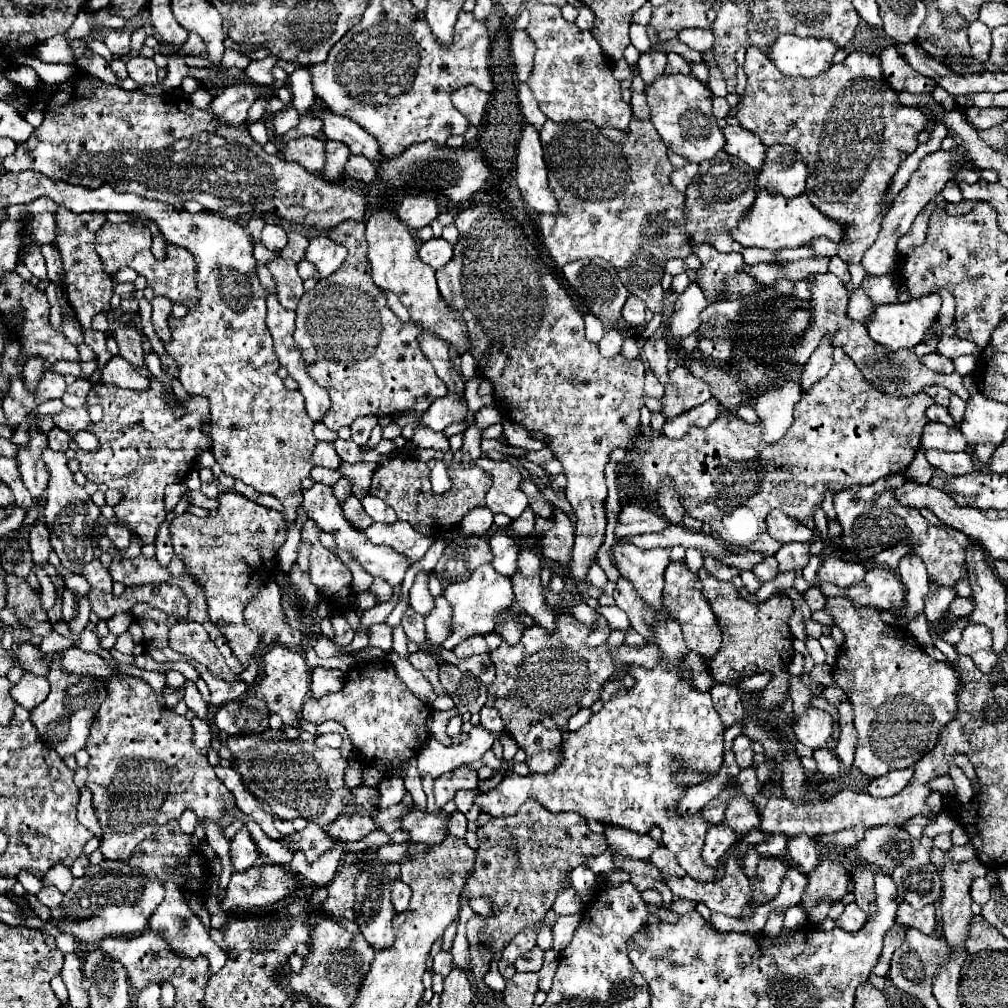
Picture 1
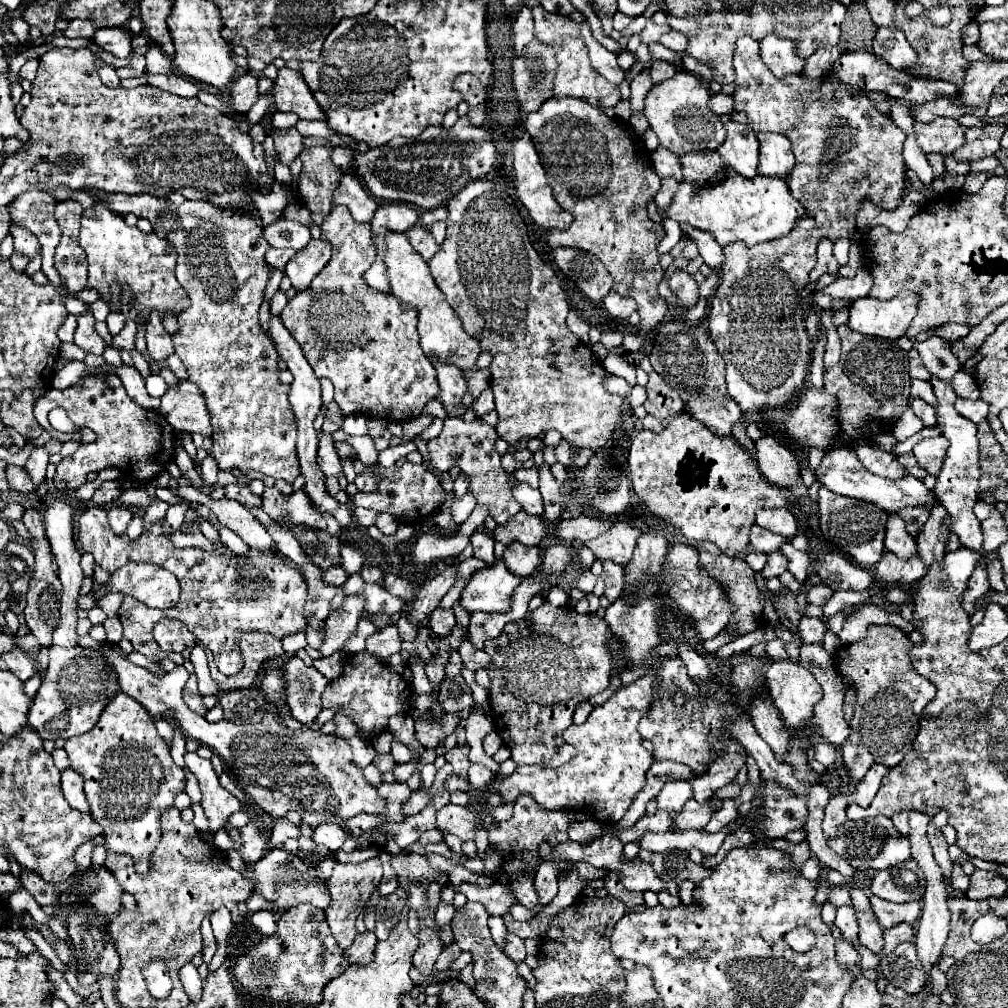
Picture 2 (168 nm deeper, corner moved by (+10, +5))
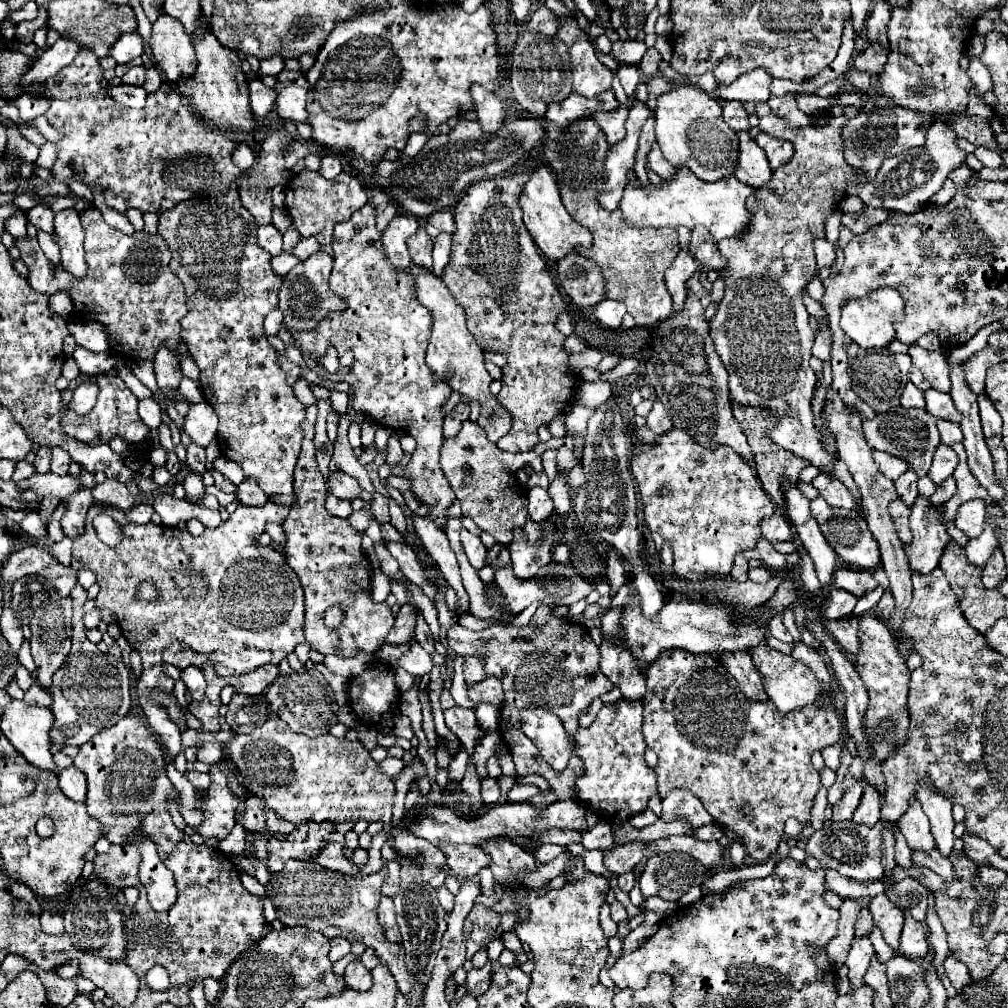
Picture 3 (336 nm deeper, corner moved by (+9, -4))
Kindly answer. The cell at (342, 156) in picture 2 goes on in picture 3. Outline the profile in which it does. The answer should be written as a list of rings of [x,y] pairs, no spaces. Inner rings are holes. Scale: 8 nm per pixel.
[[[326,155],[326,157],[322,159],[322,165],[320,165],[318,171],[320,171],[322,177],[334,179],[342,169],[344,169],[344,167],[342,167],[342,161],[340,161],[336,155]]]

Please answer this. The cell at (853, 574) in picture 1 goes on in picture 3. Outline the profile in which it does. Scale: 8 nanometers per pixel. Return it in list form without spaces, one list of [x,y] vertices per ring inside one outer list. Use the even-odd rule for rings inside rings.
[[[838,569],[834,573],[834,585],[856,597],[862,597],[864,593],[874,591],[878,587],[870,571],[852,571],[852,569]]]

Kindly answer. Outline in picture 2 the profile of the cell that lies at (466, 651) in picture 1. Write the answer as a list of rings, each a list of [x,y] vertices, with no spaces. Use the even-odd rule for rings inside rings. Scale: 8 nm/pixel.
[[[463,642],[461,646],[459,646],[459,654],[461,654],[461,658],[463,658],[463,664],[465,664],[465,668],[469,668],[471,672],[475,672],[475,670],[479,670],[479,668],[489,668],[491,666],[491,658],[483,652],[483,650],[477,650],[471,642]]]

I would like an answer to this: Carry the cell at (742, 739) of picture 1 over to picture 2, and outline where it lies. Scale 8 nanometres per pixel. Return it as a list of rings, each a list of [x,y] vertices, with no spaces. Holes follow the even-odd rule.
[[[730,742],[723,756],[720,756],[709,766],[703,775],[690,780],[694,799],[699,803],[711,798],[721,786],[733,782],[741,766],[745,766],[745,748],[737,742]]]

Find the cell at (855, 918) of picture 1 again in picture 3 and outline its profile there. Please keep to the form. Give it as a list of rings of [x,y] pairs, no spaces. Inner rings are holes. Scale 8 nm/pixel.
[[[866,935],[852,939],[850,951],[846,955],[846,967],[850,969],[848,977],[850,977],[850,987],[852,989],[862,987],[864,973],[868,969],[868,963],[870,963],[872,955],[874,955],[874,949],[872,949],[872,943],[870,943],[870,939]]]

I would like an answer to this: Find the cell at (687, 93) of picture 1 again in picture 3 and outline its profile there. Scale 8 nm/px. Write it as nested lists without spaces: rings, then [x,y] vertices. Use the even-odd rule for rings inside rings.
[[[696,85],[672,87],[660,95],[654,109],[656,141],[664,153],[664,159],[674,167],[688,167],[702,181],[718,181],[734,173],[738,159],[738,137],[722,121],[720,103]]]

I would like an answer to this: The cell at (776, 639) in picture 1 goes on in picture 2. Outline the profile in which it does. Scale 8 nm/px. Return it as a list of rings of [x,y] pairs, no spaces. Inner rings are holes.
[[[701,550],[699,556],[701,556],[701,562],[707,568],[707,572],[725,584],[727,596],[731,598],[731,604],[733,604],[733,618],[731,618],[729,626],[735,630],[735,634],[743,636],[751,630],[757,630],[761,626],[761,614],[763,614],[761,610],[765,606],[765,600],[763,600],[761,590],[757,588],[755,572],[751,570],[751,566],[747,566],[747,562],[741,558],[729,558],[727,554],[711,554],[707,550]]]

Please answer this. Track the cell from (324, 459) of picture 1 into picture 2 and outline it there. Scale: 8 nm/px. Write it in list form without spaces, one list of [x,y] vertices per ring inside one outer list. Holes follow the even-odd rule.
[[[329,434],[319,436],[319,466],[325,476],[341,476],[341,460],[333,448],[333,438]]]

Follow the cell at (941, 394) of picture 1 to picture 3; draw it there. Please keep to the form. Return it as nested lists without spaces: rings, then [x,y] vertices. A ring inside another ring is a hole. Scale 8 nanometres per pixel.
[[[938,419],[938,431],[940,431],[940,437],[946,445],[952,445],[956,441],[962,441],[962,431],[960,431],[960,425],[958,423],[952,423],[952,421],[946,421],[946,419]]]

